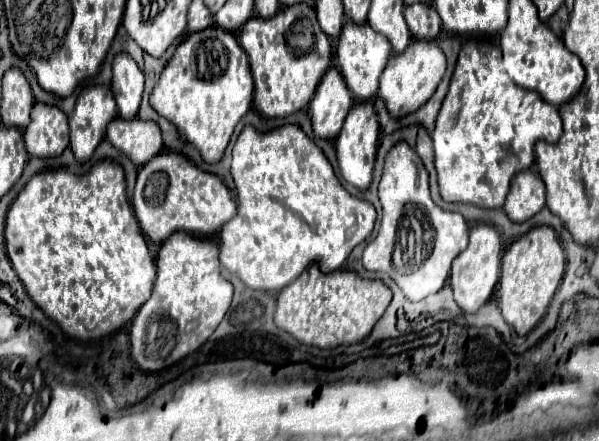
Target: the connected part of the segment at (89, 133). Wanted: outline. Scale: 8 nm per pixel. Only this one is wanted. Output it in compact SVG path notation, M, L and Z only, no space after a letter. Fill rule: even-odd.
M94 85L80 93L70 117L70 149L80 163L92 157L108 123L116 117L116 101L108 85Z

